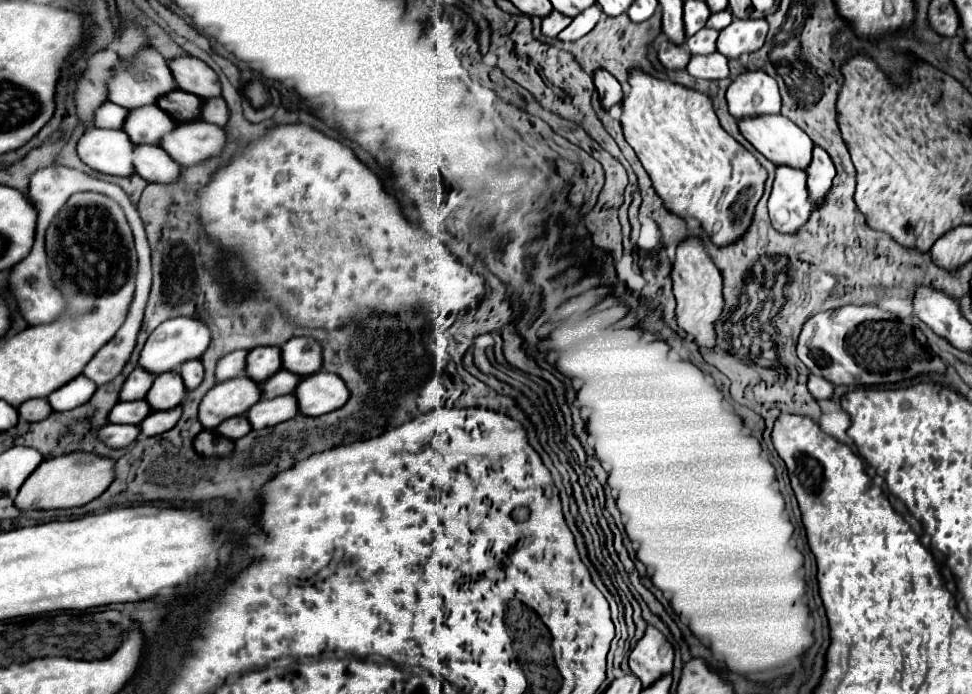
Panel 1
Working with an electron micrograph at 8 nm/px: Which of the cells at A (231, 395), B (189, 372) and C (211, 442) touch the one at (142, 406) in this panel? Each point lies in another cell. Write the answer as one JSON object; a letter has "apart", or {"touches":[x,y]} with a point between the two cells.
{"A":"apart","B":"apart","C":"apart"}

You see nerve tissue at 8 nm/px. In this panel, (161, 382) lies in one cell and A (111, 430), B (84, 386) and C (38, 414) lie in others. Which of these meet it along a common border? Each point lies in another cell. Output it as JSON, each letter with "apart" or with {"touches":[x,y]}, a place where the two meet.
{"A":"apart","B":"apart","C":"apart"}

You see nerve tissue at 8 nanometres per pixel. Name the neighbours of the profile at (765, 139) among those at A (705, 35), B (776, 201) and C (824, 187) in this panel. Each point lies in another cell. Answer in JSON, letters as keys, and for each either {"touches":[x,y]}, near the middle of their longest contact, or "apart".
{"A":"apart","B":{"touches":[791,167]},"C":{"touches":[811,158]}}

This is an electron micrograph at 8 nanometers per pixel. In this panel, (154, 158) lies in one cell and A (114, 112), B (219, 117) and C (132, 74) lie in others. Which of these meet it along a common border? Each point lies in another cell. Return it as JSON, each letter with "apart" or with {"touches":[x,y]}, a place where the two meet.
{"A":"apart","B":"apart","C":"apart"}

